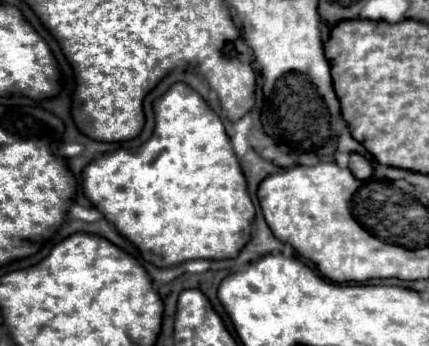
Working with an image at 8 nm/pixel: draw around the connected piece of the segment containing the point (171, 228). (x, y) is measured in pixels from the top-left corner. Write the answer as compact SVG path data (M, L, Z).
M173 84L155 104L155 132L135 150L105 154L83 170L83 192L93 206L129 238L145 260L159 268L173 268L189 260L237 258L251 240L255 206L247 190L247 178L233 152L231 140L217 112L189 86Z

